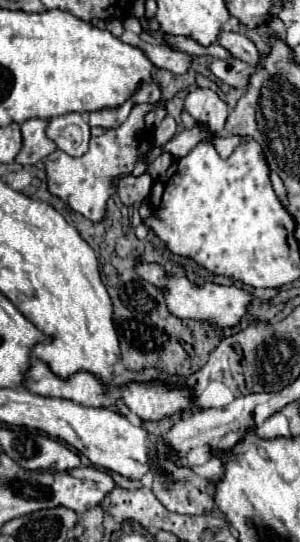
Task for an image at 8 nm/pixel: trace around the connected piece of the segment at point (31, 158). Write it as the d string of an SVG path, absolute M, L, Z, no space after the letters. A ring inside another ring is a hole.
M29 119L21 125L21 133L23 133L23 149L17 155L17 163L21 165L35 165L37 161L45 159L47 155L51 155L57 147L53 145L53 141L47 137L45 129L47 129L45 119Z

